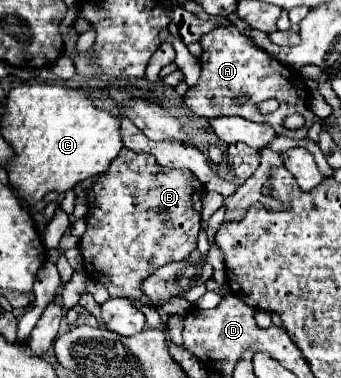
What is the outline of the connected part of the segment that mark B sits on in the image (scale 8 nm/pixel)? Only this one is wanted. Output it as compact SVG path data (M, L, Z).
M123 148L111 162L109 170L95 176L91 190L87 192L87 232L79 240L83 254L83 270L89 278L99 280L109 296L141 298L139 284L151 276L159 266L175 260L189 258L197 250L197 234L201 228L201 198L203 184L187 168L163 168L149 154L135 154L135 150Z

